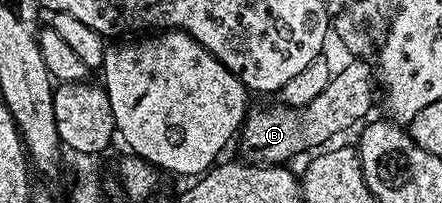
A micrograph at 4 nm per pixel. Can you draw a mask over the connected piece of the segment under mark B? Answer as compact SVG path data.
M352 58L348 60L349 64L345 66L344 69L337 71L335 75L333 75L332 81L326 86L326 90L322 90L322 94L318 94L318 98L314 98L309 104L303 105L303 106L293 106L291 104L285 104L283 102L277 102L277 104L264 104L261 106L261 108L253 107L251 111L245 115L244 123L238 133L238 144L240 140L240 152L239 155L243 157L245 161L254 163L254 164L284 164L285 162L288 162L288 159L291 158L291 156L296 156L299 154L299 152L304 152L307 150L307 148L316 148L319 149L321 146L327 145L329 142L327 140L332 140L335 138L336 135L339 134L339 132L344 132L347 130L347 128L352 128L355 126L356 123L359 125L361 121L365 119L363 118L364 115L367 114L368 111L372 108L372 103L377 103L378 100L378 76L377 73L374 71L373 65L372 68L370 65L368 65L369 61L364 58Z

